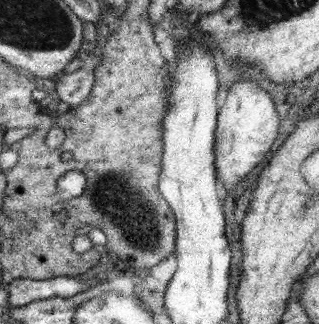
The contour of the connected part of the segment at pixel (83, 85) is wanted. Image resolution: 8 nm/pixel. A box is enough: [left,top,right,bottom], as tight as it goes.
[55,51,101,109]

